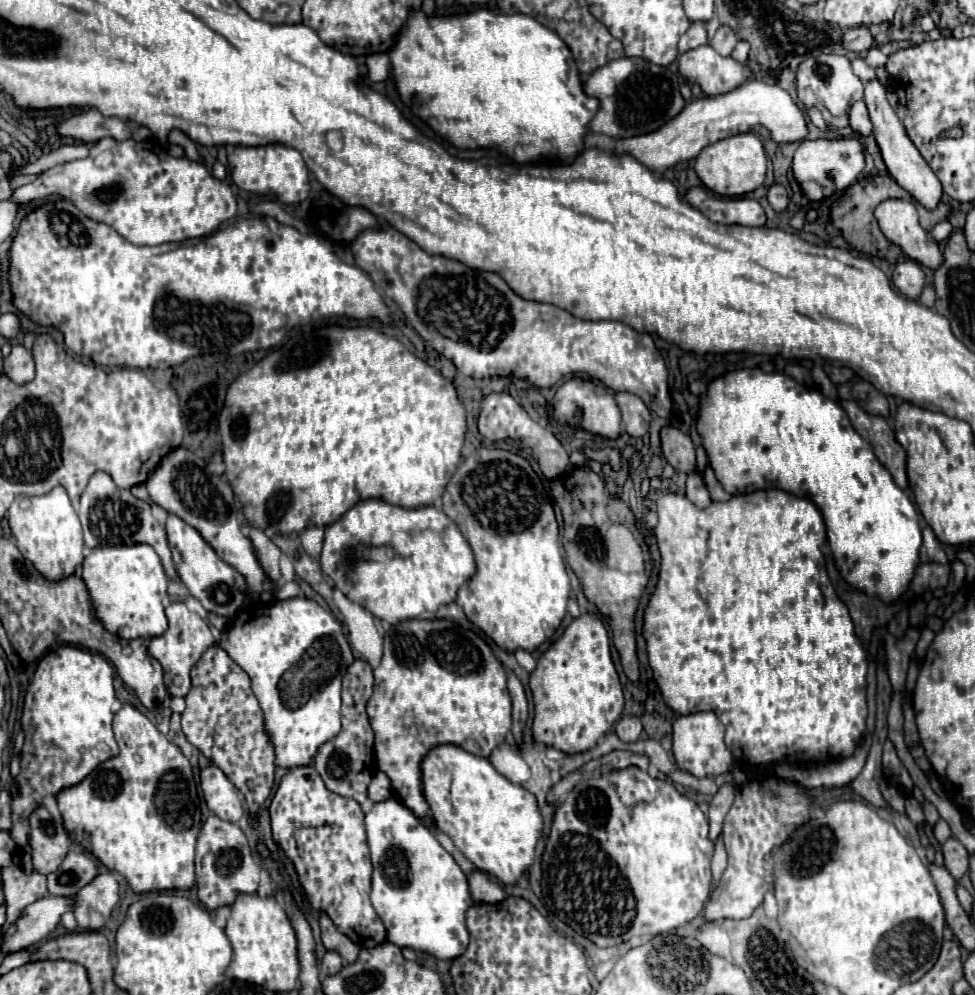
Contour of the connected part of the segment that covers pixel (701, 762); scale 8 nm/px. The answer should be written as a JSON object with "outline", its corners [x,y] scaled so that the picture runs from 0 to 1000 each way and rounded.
{"outline":[[[713,716],[713,718],[696,720],[690,726],[690,760],[696,774],[707,776],[713,782],[744,778],[750,770],[750,756],[744,752],[742,738],[744,738],[744,730],[735,724],[731,716]]]}

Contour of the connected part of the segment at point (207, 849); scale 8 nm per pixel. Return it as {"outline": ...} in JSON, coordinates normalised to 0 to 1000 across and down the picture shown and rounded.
{"outline":[[[214,820],[208,826],[208,832],[202,844],[200,876],[202,876],[202,892],[204,892],[206,909],[212,915],[223,915],[227,911],[239,909],[239,896],[262,898],[266,892],[268,870],[259,862],[255,846],[243,828],[227,824],[223,820]]]}

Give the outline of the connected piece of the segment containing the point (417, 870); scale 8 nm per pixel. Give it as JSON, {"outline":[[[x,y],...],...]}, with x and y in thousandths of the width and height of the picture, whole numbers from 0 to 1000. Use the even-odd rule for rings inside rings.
{"outline":[[[403,802],[385,806],[374,820],[374,828],[383,860],[379,905],[387,921],[397,933],[397,947],[444,959],[450,965],[469,963],[473,957],[477,957],[481,947],[481,937],[477,933],[477,915],[485,909],[475,874],[469,870],[465,860],[448,846],[448,842],[432,828],[432,824]]]}

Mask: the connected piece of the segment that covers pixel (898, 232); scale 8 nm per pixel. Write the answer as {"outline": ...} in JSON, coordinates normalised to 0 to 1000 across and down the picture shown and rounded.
{"outline":[[[912,199],[899,207],[897,217],[904,233],[916,245],[924,247],[932,259],[957,271],[965,265],[965,251],[961,243],[957,243],[945,229],[936,203]]]}

